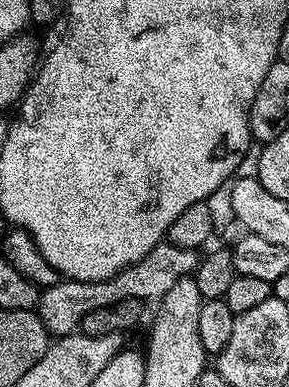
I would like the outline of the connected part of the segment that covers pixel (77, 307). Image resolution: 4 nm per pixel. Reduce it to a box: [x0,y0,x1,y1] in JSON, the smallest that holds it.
[36,240,199,336]

